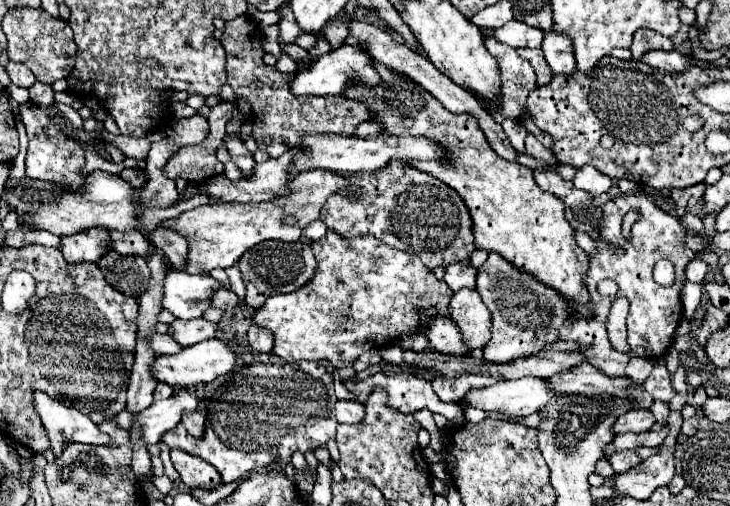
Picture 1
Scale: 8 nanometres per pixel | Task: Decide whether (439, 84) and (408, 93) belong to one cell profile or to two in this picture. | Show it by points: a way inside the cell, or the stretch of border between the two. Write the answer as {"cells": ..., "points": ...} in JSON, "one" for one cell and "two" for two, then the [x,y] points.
{"cells":"two","points":[[391,72],[397,74],[397,77],[404,77],[407,81],[412,81],[414,84],[421,86],[421,89],[429,92],[445,109],[451,110]]}

